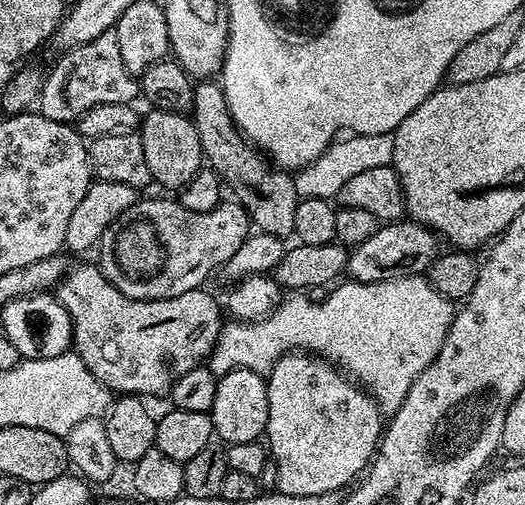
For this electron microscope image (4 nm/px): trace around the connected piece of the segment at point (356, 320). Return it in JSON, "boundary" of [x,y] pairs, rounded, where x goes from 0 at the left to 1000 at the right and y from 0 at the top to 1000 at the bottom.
{"boundary":[[[794,545],[790,549],[752,549],[741,556],[722,556],[720,560],[690,560],[669,552],[657,554],[657,564],[642,562],[627,588],[617,588],[600,604],[594,596],[585,596],[585,586],[556,584],[547,592],[535,594],[516,620],[497,626],[486,634],[442,632],[421,650],[419,667],[411,673],[411,683],[404,689],[404,701],[392,709],[396,731],[413,750],[430,745],[438,735],[448,731],[474,731],[497,743],[509,743],[530,719],[530,711],[537,711],[549,699],[558,695],[585,695],[589,701],[613,707],[621,715],[630,715],[634,723],[646,727],[657,741],[669,743],[680,756],[691,758],[705,772],[707,784],[714,786],[718,802],[724,804],[726,820],[745,822],[758,814],[758,806],[766,798],[766,790],[773,790],[773,782],[781,774],[781,766],[789,758],[789,750],[796,750],[796,743],[804,743],[804,735],[811,735],[811,727],[819,727],[819,719],[827,719],[827,711],[834,703],[834,695],[842,687],[842,679],[850,671],[850,663],[857,655],[857,640],[865,626],[863,598],[840,584],[821,560],[815,558],[813,547]]]}

